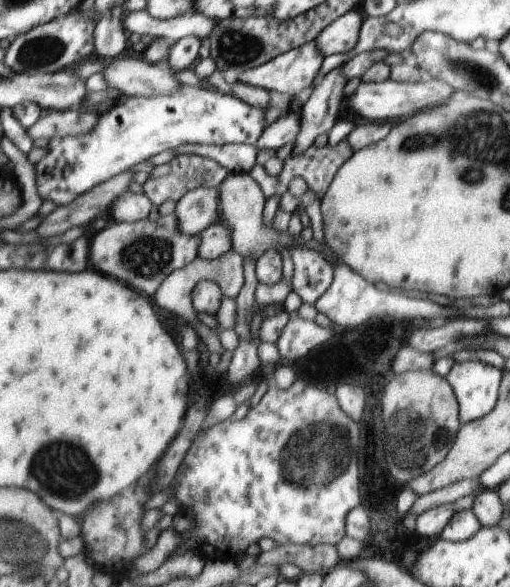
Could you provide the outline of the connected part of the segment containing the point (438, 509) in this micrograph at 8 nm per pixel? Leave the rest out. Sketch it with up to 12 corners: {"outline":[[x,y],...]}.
{"outline":[[474,495],[422,511],[414,531],[440,536],[454,513],[470,510]]}

